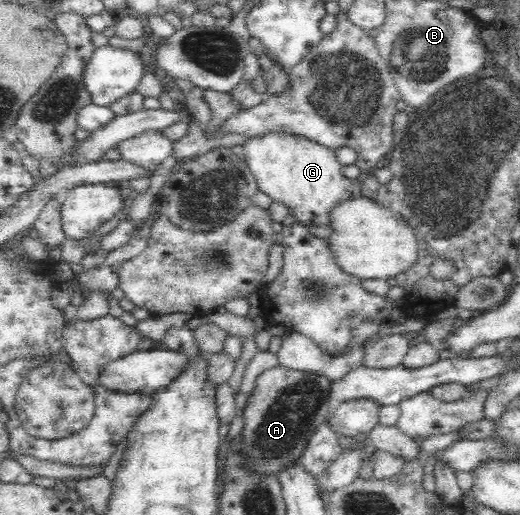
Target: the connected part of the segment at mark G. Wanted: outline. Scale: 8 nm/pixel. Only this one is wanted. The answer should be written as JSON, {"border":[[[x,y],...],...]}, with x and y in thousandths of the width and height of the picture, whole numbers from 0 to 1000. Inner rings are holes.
{"border":[[[550,252],[513,254],[475,268],[467,280],[469,309],[492,346],[496,363],[519,377],[523,390],[544,394],[573,435],[631,439],[631,412],[650,394],[696,381],[694,351],[663,344],[637,287]]]}

